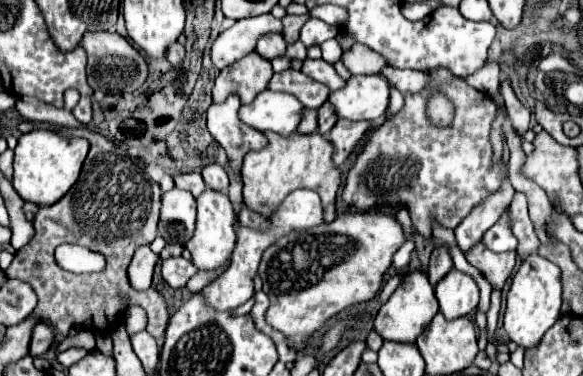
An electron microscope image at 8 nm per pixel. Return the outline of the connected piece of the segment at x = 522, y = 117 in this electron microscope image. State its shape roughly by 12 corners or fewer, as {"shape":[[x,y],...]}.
{"shape":[[508,79],[500,95],[512,127],[526,133],[532,111],[518,101]]}

